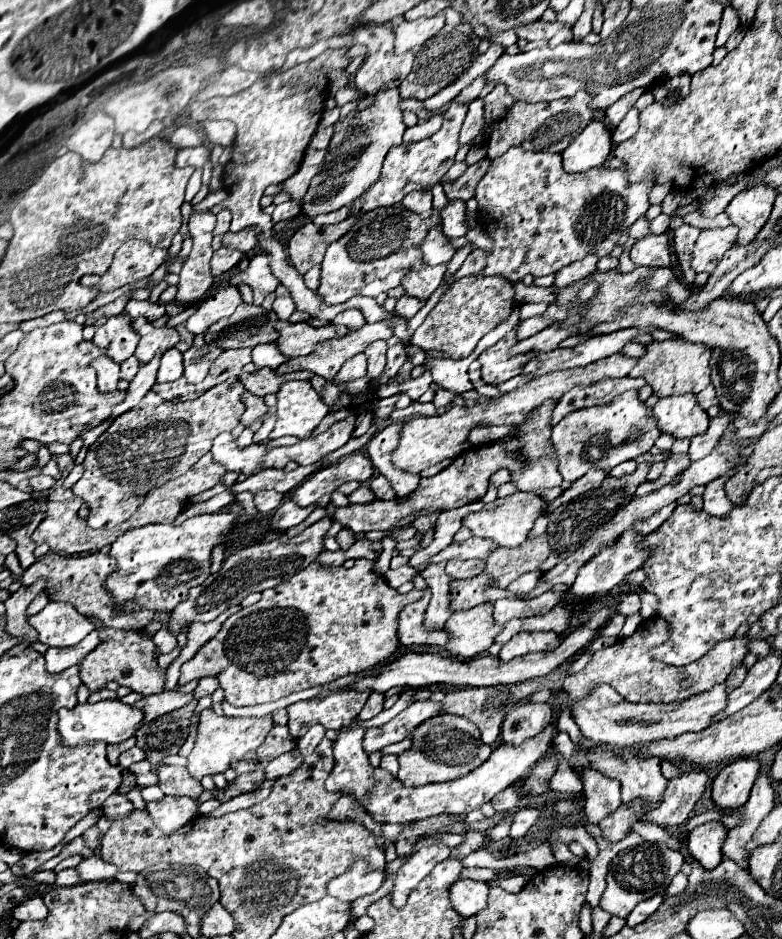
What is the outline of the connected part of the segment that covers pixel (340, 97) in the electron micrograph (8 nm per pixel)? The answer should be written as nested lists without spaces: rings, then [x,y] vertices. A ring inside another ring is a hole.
[[[345,87],[345,89],[337,91],[335,101],[337,101],[337,107],[343,107],[345,103],[351,103],[351,101],[355,101],[355,99],[359,99],[359,97],[361,97],[361,95],[359,95],[353,87]]]

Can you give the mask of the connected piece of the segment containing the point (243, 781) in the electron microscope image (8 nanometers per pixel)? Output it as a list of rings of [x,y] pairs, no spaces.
[[[251,771],[251,773],[241,773],[235,777],[233,783],[225,785],[223,789],[217,791],[215,799],[219,799],[221,803],[241,795],[241,793],[249,793],[249,791],[255,791],[261,783],[265,781],[265,773],[263,771]]]

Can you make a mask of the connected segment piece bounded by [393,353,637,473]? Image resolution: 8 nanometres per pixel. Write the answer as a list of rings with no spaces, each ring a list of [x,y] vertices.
[[[615,353],[615,355],[609,355],[609,357],[599,359],[595,363],[589,363],[585,367],[555,371],[555,373],[549,373],[545,377],[531,379],[531,381],[519,385],[517,389],[513,389],[509,393],[499,393],[497,397],[489,397],[487,403],[475,403],[471,407],[451,405],[449,411],[441,417],[437,417],[437,415],[435,417],[415,417],[403,429],[401,445],[393,451],[393,463],[401,471],[421,473],[423,469],[437,465],[443,459],[455,459],[457,455],[467,451],[471,447],[469,431],[473,427],[477,427],[477,425],[511,425],[511,427],[517,427],[525,421],[529,411],[535,411],[539,407],[539,403],[543,403],[543,401],[555,401],[557,403],[575,385],[593,385],[593,383],[597,383],[605,377],[611,377],[611,379],[627,377],[629,371],[635,365],[637,365],[637,359],[631,359],[623,353]]]

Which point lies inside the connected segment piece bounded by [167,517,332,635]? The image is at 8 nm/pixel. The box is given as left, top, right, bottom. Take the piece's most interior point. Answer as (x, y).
(260, 567)

